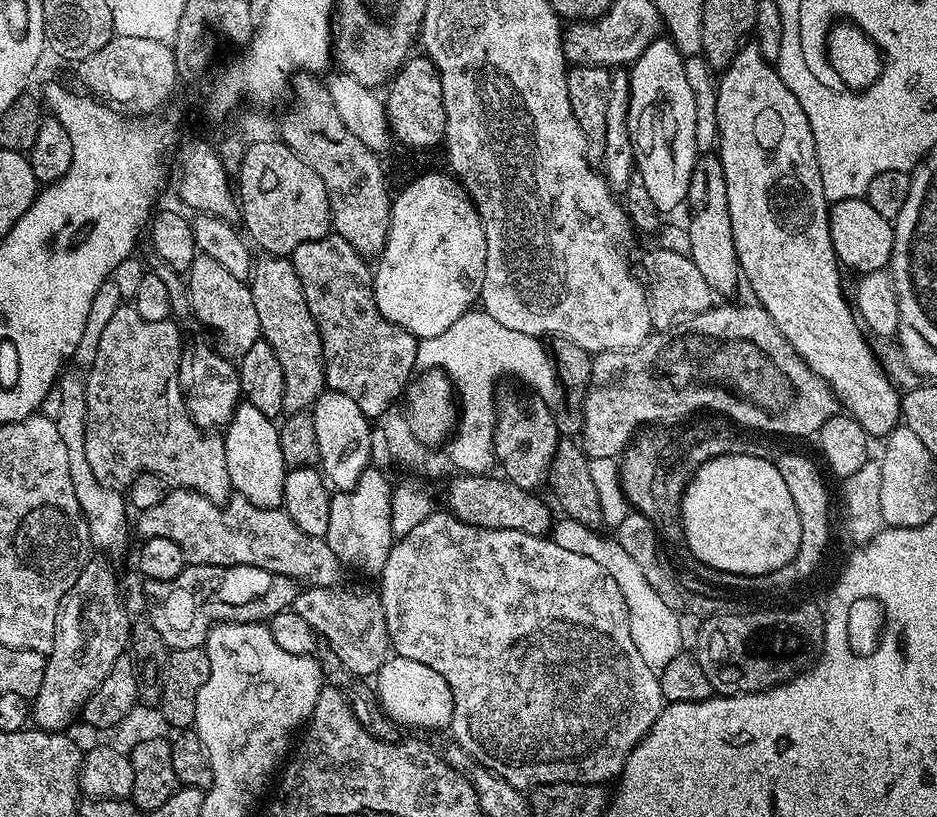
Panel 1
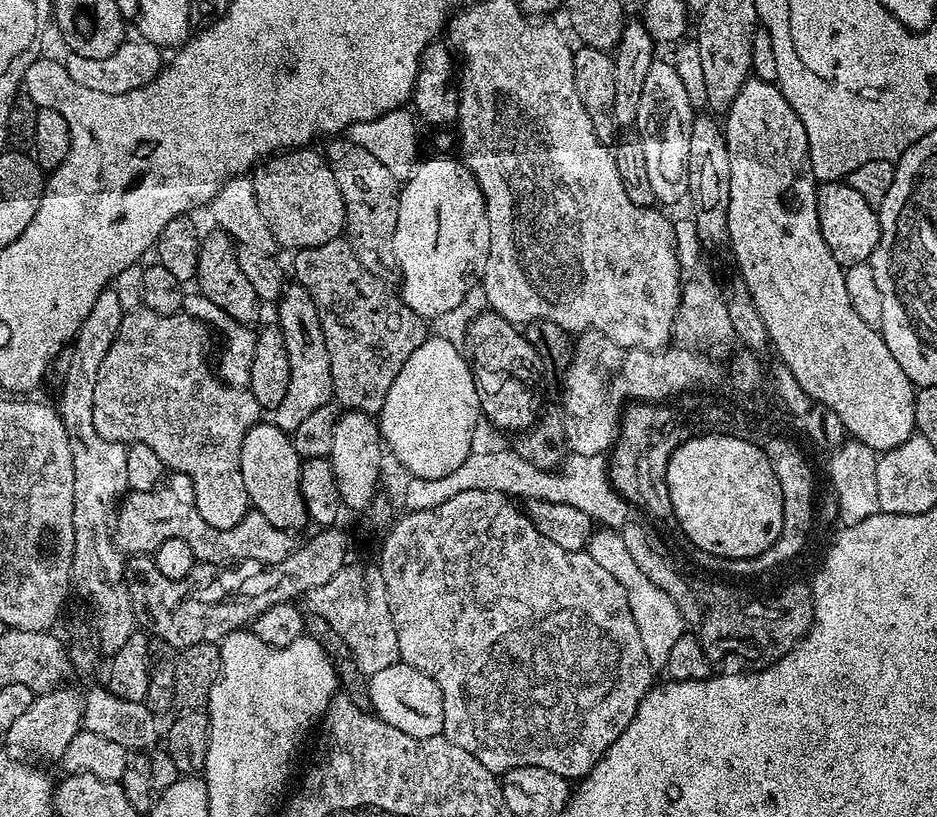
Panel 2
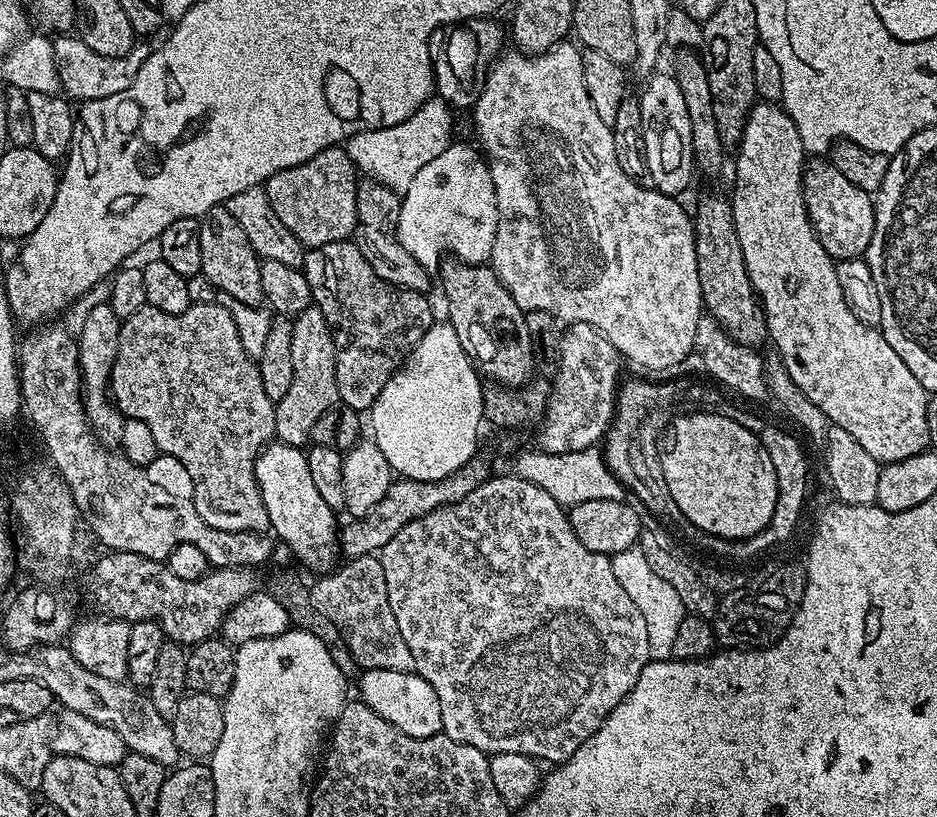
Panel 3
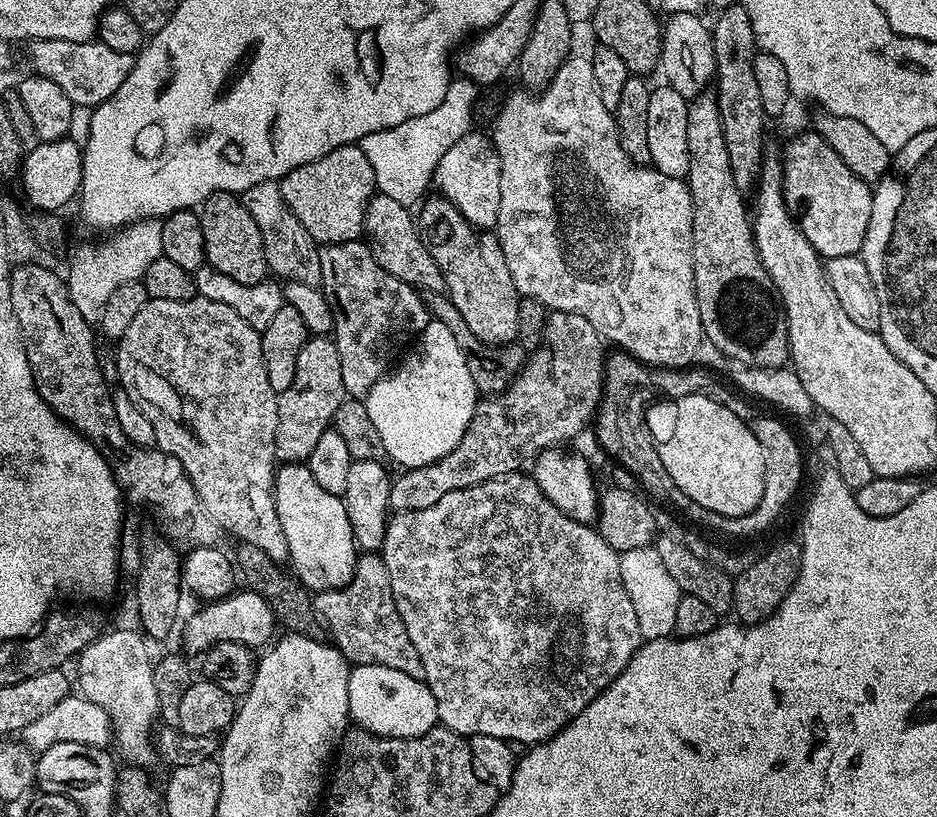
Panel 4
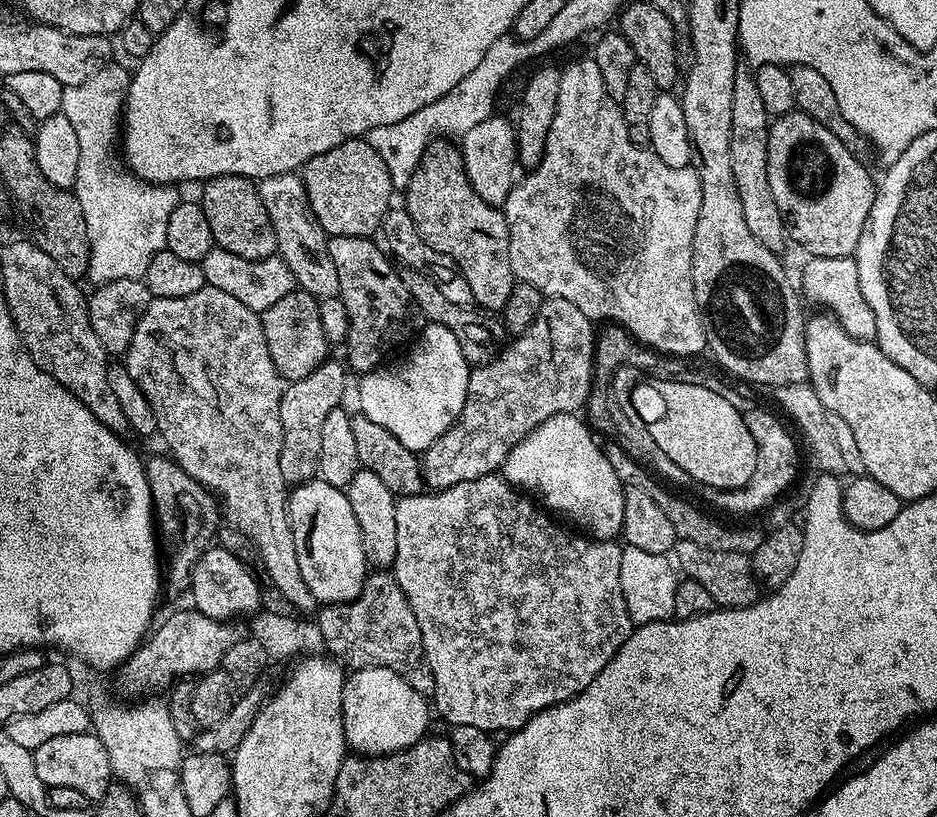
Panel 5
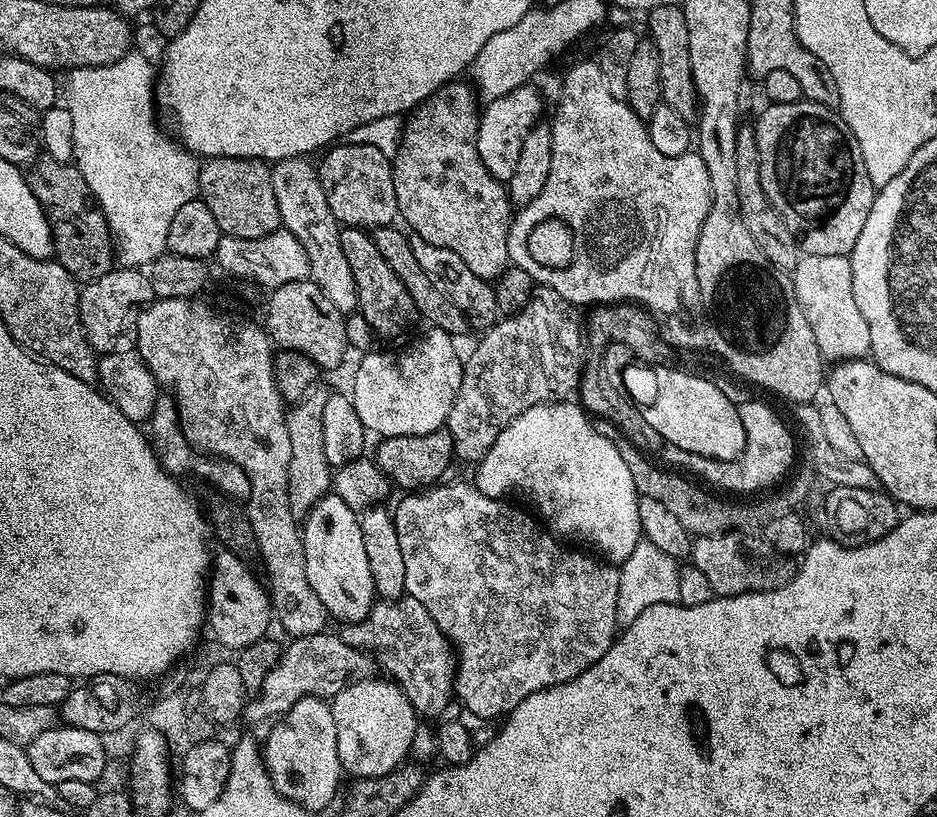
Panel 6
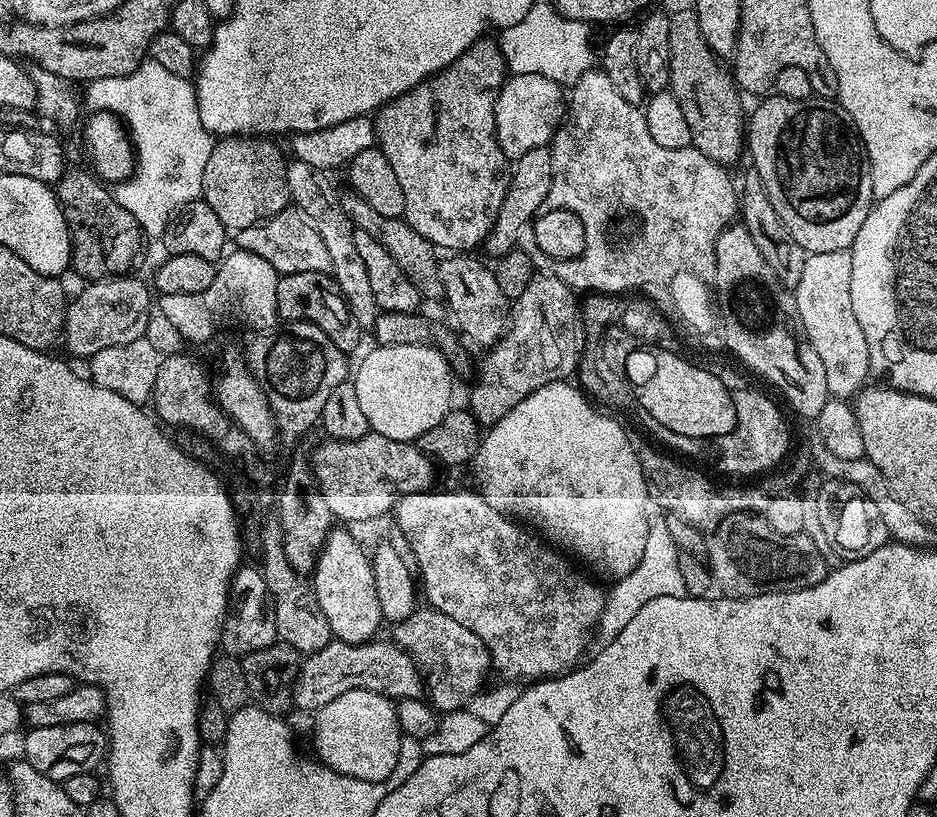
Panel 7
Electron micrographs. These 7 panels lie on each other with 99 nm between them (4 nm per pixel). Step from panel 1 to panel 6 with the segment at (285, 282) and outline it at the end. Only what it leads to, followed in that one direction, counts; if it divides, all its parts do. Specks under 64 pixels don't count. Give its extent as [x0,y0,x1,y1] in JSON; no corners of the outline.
[284,387,334,518]

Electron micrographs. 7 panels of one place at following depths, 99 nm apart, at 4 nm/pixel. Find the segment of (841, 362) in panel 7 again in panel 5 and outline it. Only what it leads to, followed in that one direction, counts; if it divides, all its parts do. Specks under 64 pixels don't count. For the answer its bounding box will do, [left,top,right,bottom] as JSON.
[798,256,876,341]

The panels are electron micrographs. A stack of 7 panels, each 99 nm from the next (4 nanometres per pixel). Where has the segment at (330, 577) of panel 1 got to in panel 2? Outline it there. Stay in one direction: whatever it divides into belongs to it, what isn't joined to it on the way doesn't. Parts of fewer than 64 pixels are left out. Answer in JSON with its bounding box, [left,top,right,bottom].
[114,486,294,566]

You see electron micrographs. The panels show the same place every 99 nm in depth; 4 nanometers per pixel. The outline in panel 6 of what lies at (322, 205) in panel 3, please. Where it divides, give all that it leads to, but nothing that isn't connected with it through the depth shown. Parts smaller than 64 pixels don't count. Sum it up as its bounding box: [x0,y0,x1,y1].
[318,142,397,230]

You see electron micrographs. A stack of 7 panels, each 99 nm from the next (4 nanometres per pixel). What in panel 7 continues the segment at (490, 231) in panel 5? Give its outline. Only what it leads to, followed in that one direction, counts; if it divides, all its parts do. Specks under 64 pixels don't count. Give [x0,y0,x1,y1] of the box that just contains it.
[374,38,510,254]

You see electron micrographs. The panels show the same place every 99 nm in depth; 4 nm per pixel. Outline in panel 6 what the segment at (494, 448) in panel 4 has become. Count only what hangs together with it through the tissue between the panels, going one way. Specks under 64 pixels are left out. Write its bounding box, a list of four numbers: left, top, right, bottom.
[446,286,586,462]

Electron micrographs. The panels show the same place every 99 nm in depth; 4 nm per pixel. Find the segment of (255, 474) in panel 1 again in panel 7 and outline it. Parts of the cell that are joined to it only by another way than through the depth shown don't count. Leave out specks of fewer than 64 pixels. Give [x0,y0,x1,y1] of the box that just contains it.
[310,526,384,644]

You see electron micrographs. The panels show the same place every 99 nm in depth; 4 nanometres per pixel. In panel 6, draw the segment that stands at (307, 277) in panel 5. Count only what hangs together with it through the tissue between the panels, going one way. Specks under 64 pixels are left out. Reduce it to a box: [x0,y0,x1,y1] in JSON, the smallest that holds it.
[271,156,360,313]

